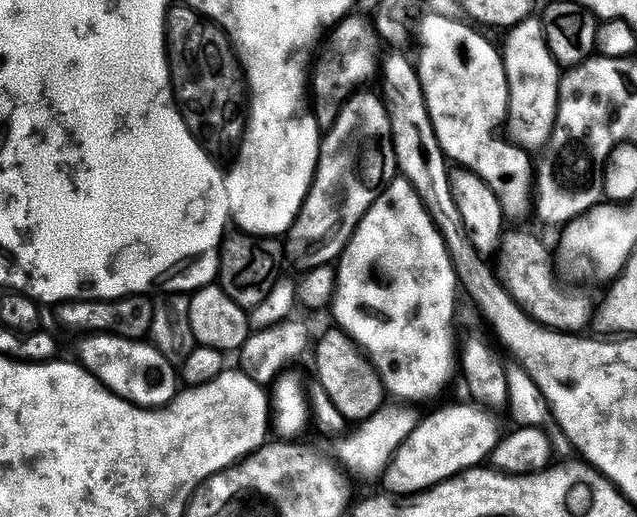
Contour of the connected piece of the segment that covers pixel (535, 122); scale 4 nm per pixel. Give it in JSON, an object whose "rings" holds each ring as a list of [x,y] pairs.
{"rings":[[[541,18],[525,19],[520,25],[509,28],[506,48],[501,48],[503,65],[506,67],[510,90],[508,133],[513,142],[530,153],[541,152],[552,137],[558,120],[558,94],[564,74],[554,59],[546,40],[546,25]]]}

